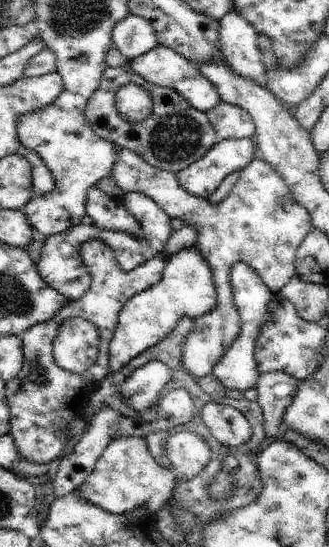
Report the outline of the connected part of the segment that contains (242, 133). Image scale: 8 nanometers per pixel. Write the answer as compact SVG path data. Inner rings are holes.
M221 102L206 115L216 131L217 142L251 138L255 134L255 122L252 117L238 106Z

